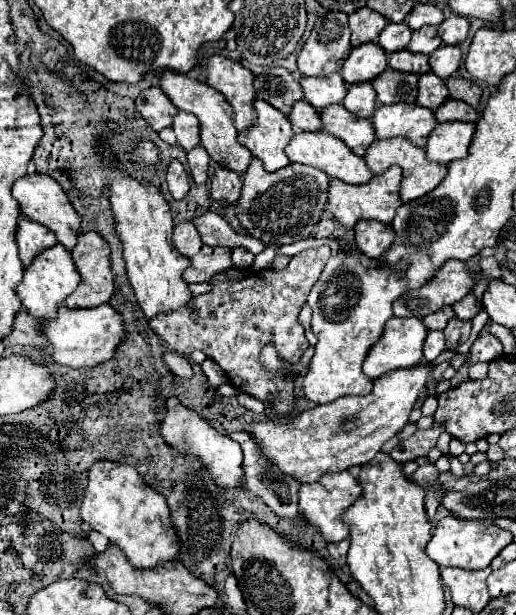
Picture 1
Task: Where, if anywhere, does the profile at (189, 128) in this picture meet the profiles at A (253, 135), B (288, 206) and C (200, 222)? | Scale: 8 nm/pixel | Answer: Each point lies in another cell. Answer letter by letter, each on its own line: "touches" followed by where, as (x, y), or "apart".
A: apart
B: apart
C: apart

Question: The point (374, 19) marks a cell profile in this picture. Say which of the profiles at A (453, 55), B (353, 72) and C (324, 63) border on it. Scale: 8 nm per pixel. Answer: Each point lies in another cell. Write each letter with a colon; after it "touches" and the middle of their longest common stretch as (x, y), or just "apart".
A: apart
B: touches (364, 42)
C: touches (349, 31)

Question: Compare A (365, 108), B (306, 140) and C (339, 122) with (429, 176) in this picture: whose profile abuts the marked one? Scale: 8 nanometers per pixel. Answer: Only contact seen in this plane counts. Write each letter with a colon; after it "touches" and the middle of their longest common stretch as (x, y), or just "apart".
A: apart
B: touches (366, 166)
C: touches (367, 147)

